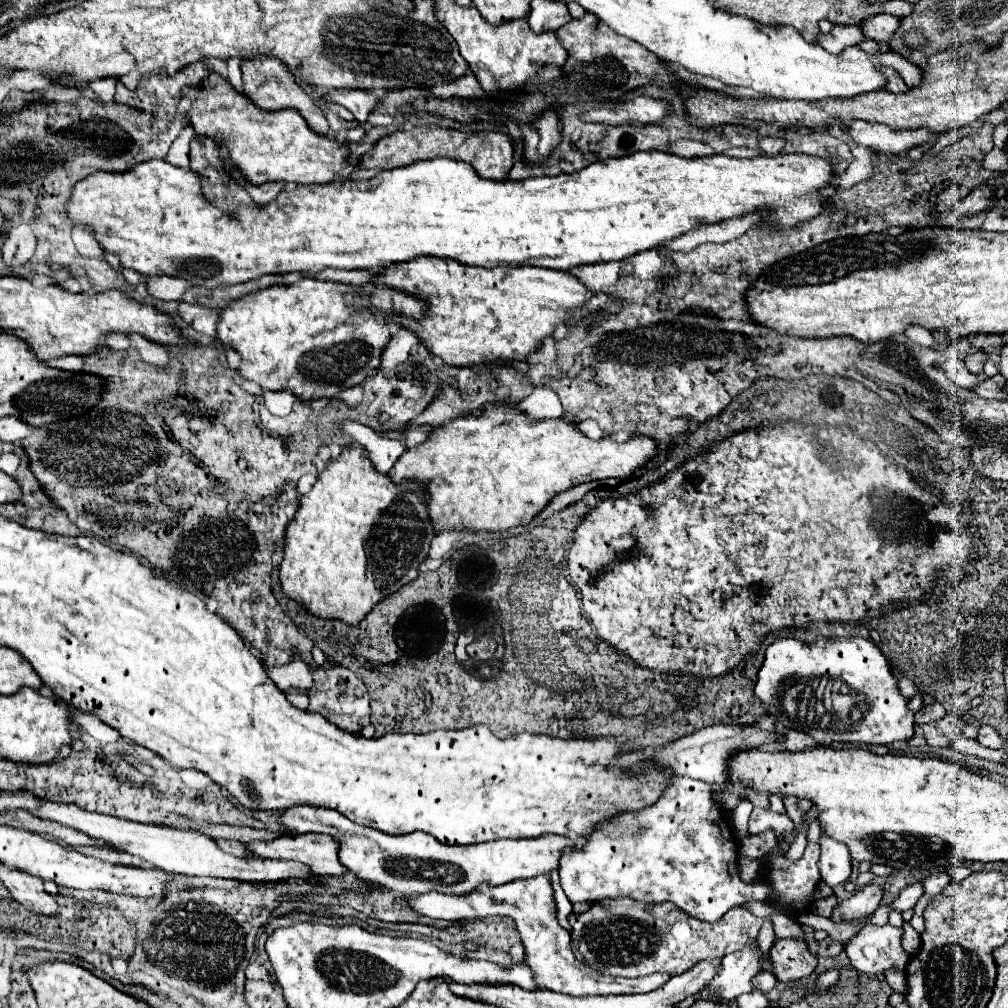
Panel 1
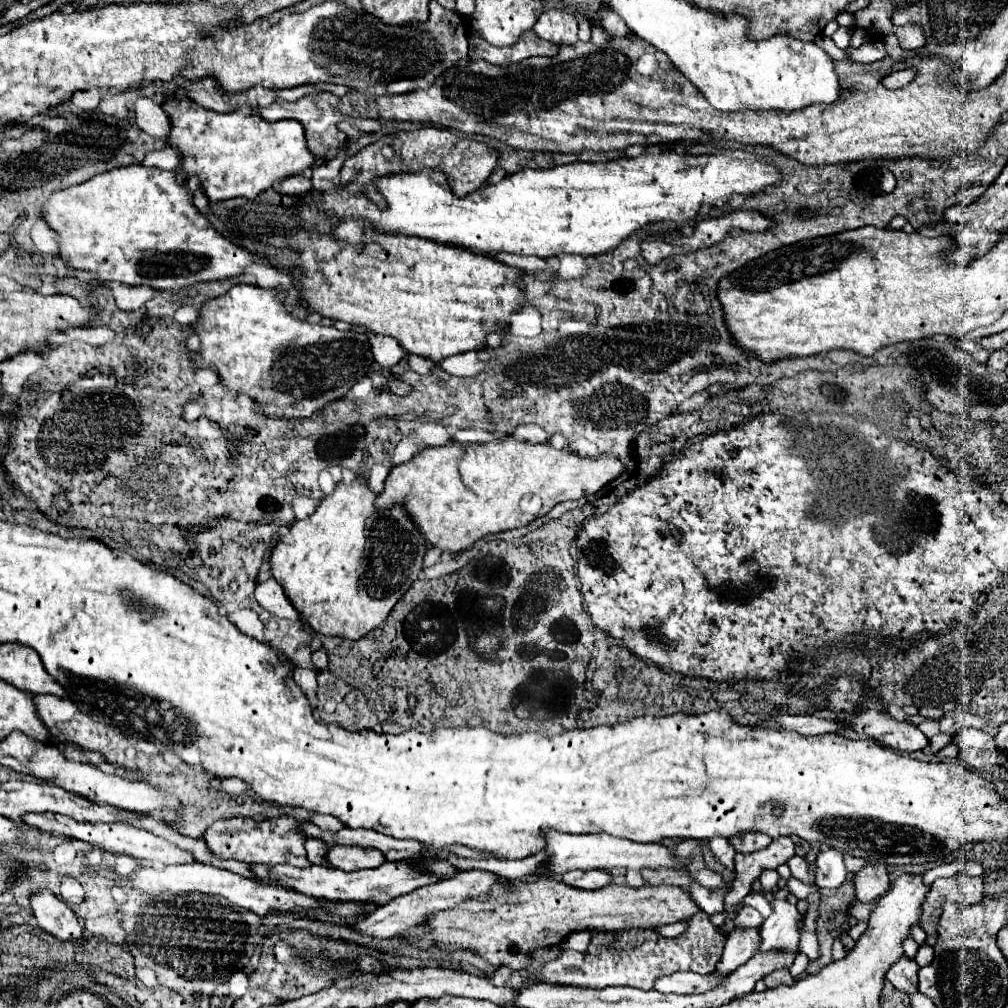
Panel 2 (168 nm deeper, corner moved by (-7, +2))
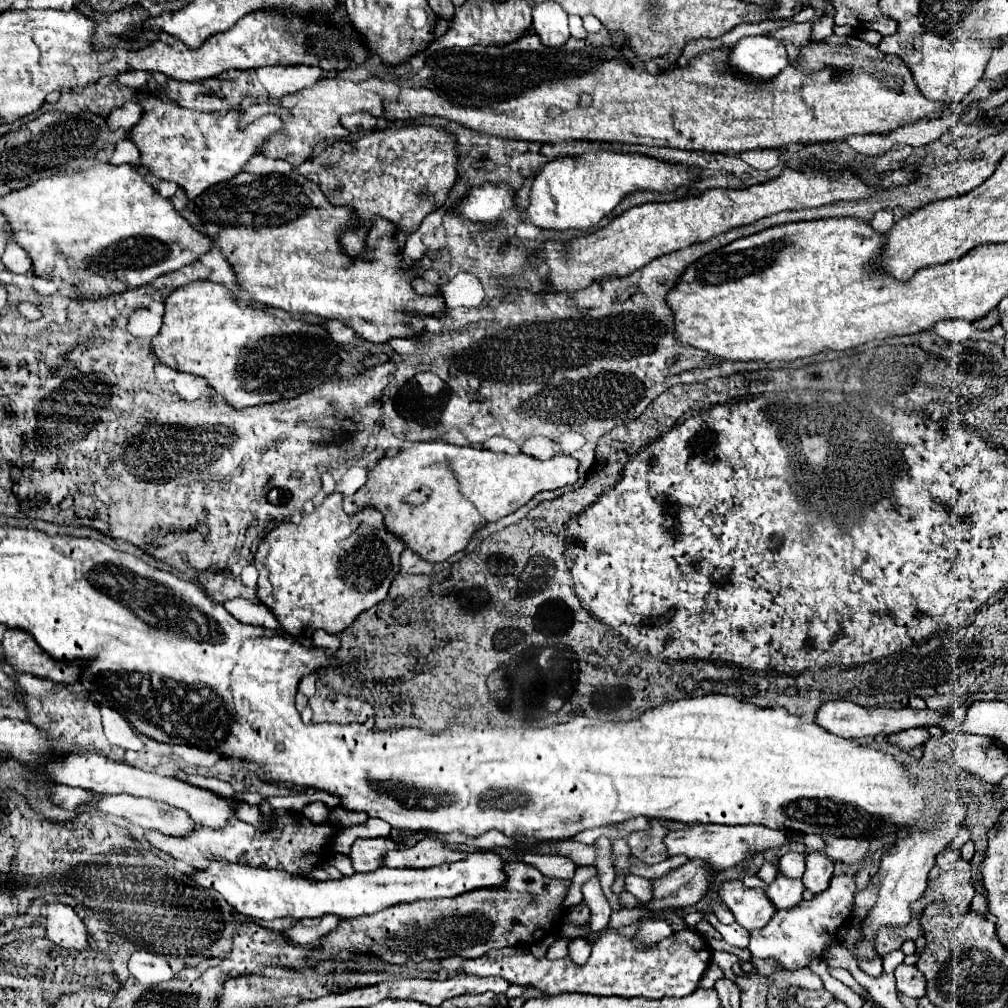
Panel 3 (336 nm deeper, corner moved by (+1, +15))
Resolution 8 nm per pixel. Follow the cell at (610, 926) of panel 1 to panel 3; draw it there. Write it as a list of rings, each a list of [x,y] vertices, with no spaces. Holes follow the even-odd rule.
[[[600,931],[592,943],[592,955],[586,965],[578,967],[568,957],[550,961],[534,959],[534,955],[522,947],[492,949],[478,959],[468,959],[458,969],[460,973],[476,973],[478,977],[502,977],[516,985],[532,985],[546,995],[558,993],[588,993],[588,995],[618,995],[618,997],[684,997],[698,989],[698,981],[710,965],[710,947],[696,931],[680,931],[664,941],[656,943],[652,949],[638,951],[634,943],[614,931]]]

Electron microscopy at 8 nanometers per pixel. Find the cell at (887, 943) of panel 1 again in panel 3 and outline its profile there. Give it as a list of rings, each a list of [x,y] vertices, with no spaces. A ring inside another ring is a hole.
[[[906,963],[898,965],[896,967],[896,983],[898,983],[898,991],[908,997],[914,997],[914,999],[926,997],[926,979],[916,967],[910,967]]]

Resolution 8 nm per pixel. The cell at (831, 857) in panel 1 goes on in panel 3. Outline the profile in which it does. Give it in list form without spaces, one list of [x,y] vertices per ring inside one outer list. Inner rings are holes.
[[[808,853],[806,855],[806,871],[802,875],[802,883],[812,895],[818,895],[828,889],[830,877],[832,877],[832,861],[820,853]]]

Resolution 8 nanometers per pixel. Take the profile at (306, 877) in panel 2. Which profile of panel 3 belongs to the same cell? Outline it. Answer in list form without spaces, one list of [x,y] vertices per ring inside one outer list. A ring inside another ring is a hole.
[[[422,839],[416,847],[406,849],[400,847],[396,851],[386,853],[384,863],[386,867],[412,867],[412,869],[426,869],[426,867],[434,867],[434,865],[442,865],[442,863],[454,863],[454,861],[462,861],[466,857],[466,853],[460,851],[452,851],[448,849],[448,845],[436,841],[436,839]]]

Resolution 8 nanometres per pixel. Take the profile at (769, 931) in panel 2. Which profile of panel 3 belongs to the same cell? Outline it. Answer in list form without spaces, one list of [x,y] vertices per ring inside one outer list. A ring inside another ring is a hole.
[[[778,871],[776,879],[768,885],[766,895],[776,905],[776,909],[790,909],[790,907],[800,903],[802,891],[804,891],[804,885],[802,885],[800,879],[786,877],[784,873]]]

